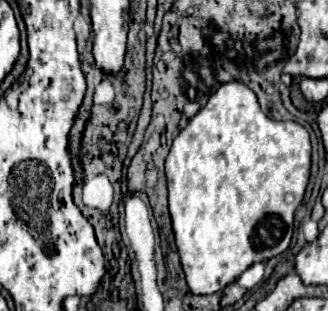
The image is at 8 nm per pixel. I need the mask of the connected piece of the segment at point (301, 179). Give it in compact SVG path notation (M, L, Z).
M224 83L206 103L206 107L202 111L198 111L188 125L178 133L178 137L172 143L172 149L166 157L166 177L168 177L168 209L170 209L170 217L172 217L172 231L174 231L174 241L176 241L176 249L180 255L180 263L182 263L182 271L186 275L186 283L188 289L192 291L192 295L212 295L222 291L224 287L228 287L230 283L234 283L250 265L254 263L264 263L280 253L284 253L292 241L292 231L294 231L294 213L296 207L300 205L306 185L308 185L308 177L310 177L310 137L308 131L294 123L294 121L274 121L268 119L260 105L256 95L252 95L252 91L248 91L248 87L244 87L244 83Z

